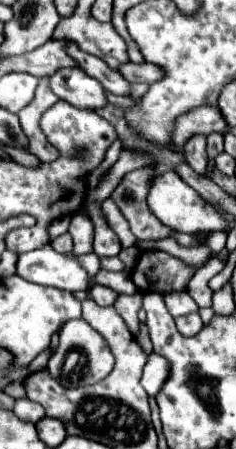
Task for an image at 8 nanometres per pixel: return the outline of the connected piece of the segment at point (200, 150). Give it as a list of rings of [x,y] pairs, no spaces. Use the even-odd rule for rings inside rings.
[[[194,138],[194,142],[186,142],[184,150],[186,150],[186,162],[192,166],[192,170],[198,172],[200,176],[206,176],[206,164],[208,164],[206,142],[202,142],[202,138]]]

